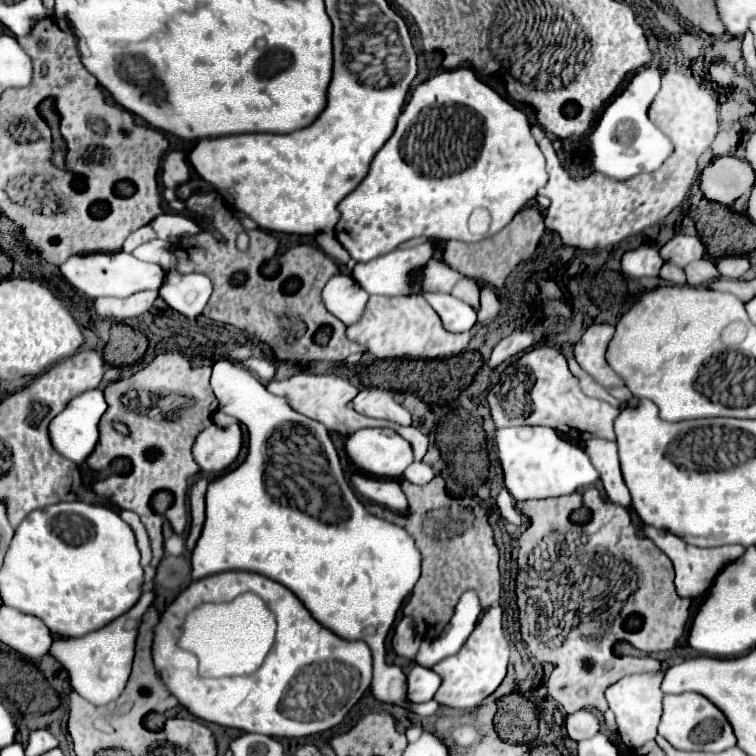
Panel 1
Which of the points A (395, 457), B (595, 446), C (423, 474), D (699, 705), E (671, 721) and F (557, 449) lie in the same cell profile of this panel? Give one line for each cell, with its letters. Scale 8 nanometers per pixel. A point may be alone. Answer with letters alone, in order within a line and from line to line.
A
B
C
D E
F

